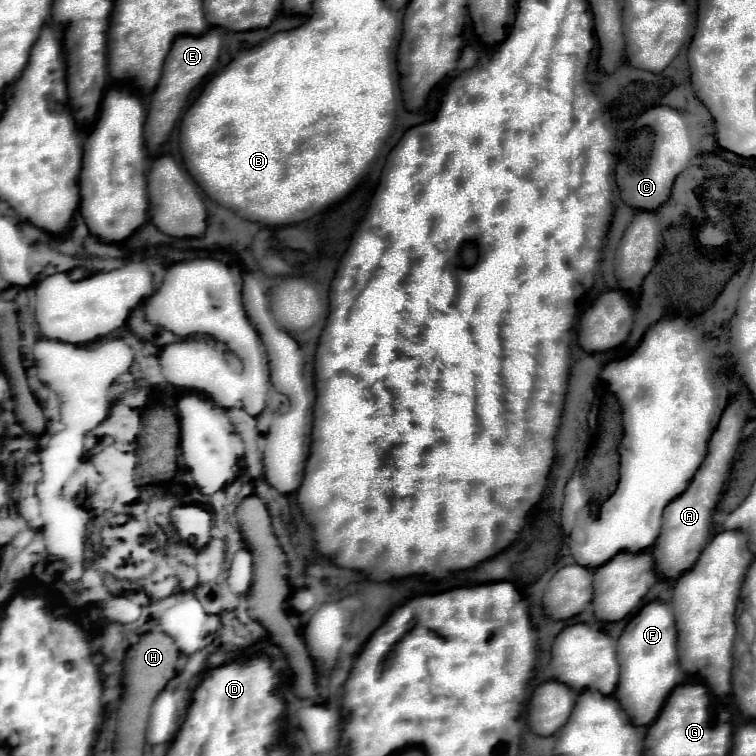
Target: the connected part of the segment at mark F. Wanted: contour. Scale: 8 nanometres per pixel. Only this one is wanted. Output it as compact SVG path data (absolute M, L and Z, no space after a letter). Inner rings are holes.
M652 600L642 606L642 610L626 624L624 632L618 638L618 662L620 662L620 680L614 690L616 698L624 702L624 710L636 718L640 724L650 724L652 718L660 712L664 698L672 692L672 686L678 686L684 680L684 672L678 662L676 652L676 622L670 602Z

